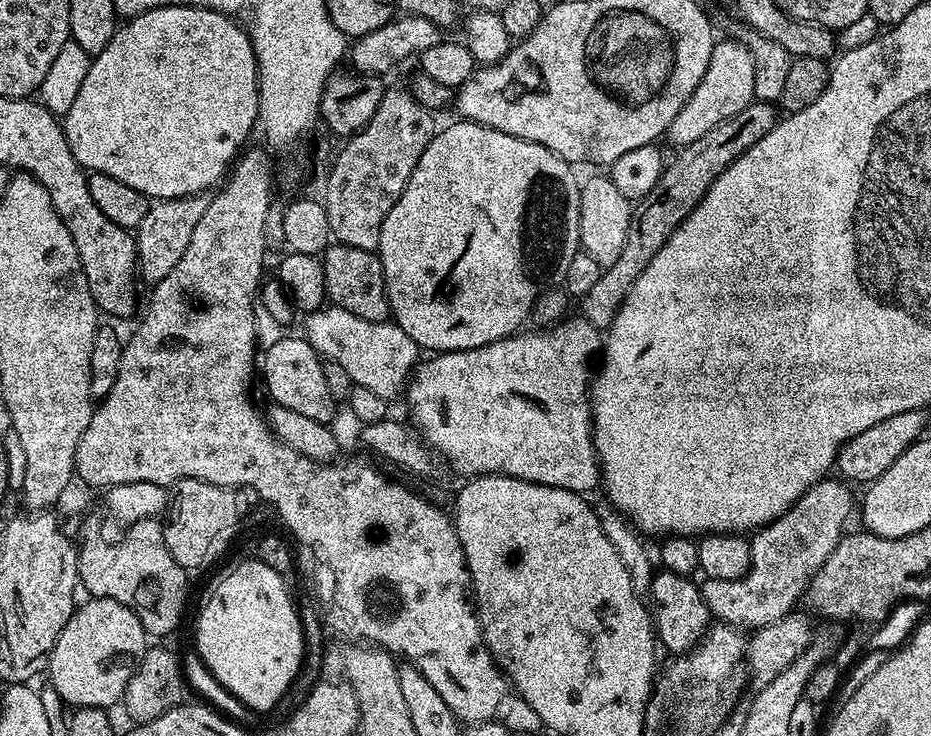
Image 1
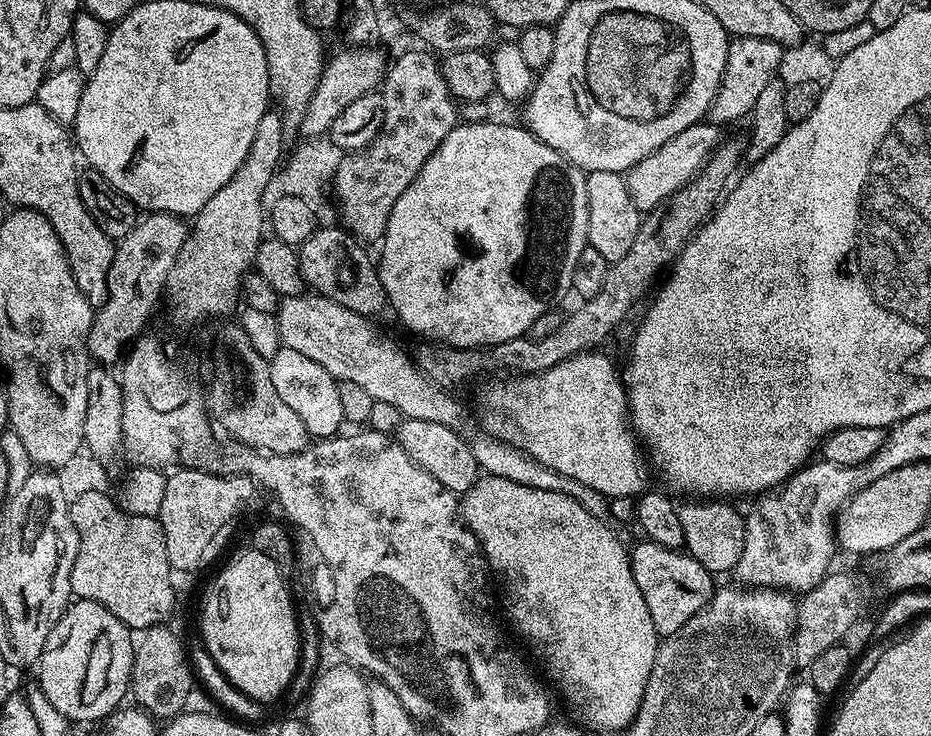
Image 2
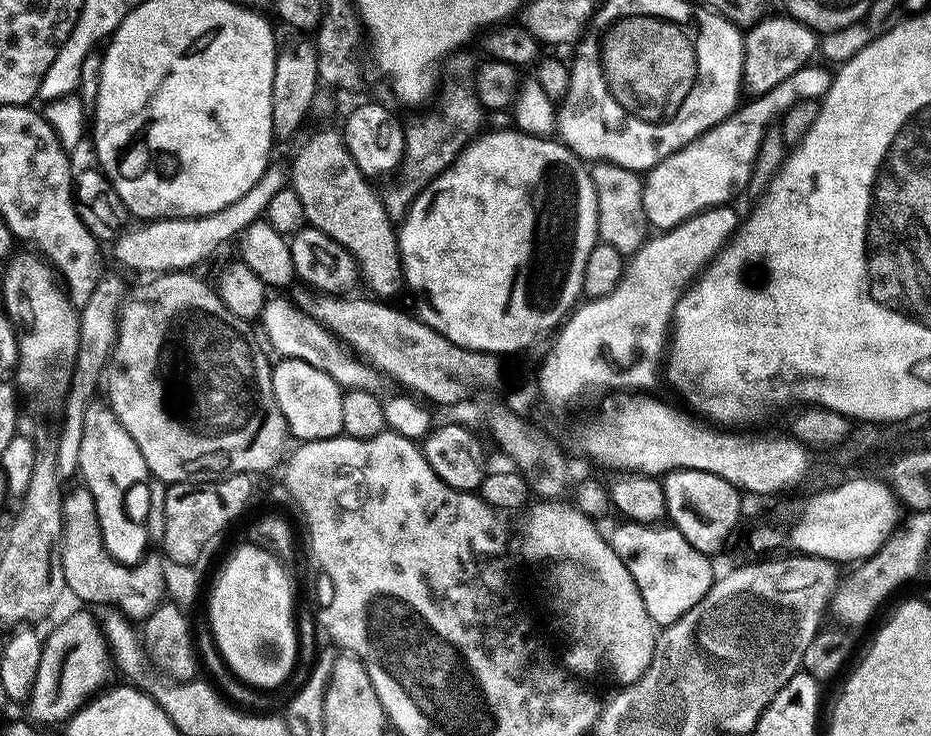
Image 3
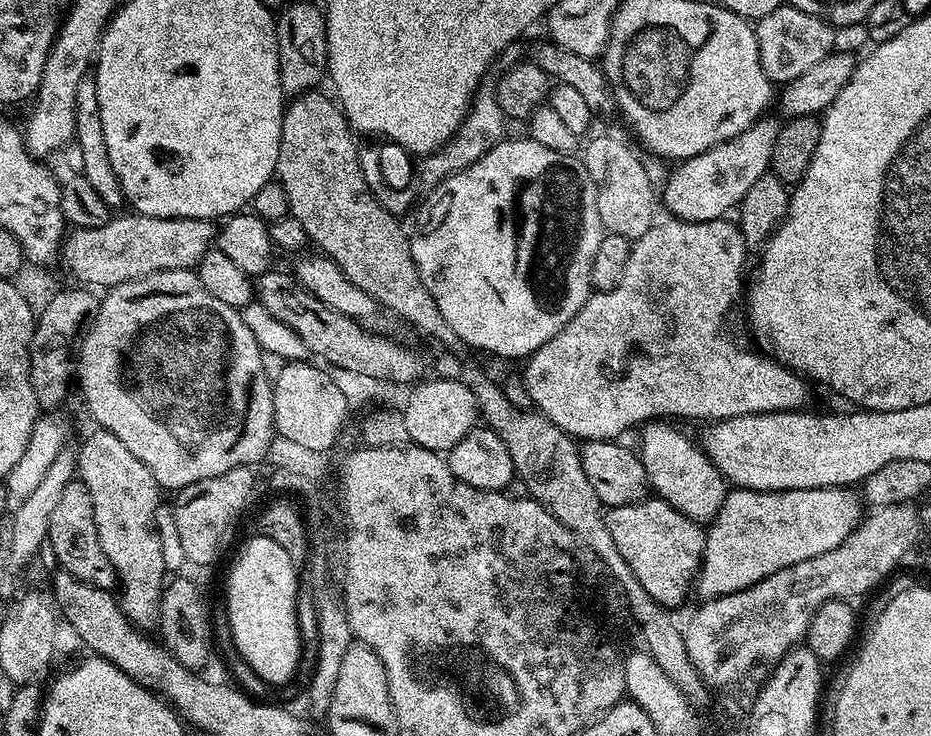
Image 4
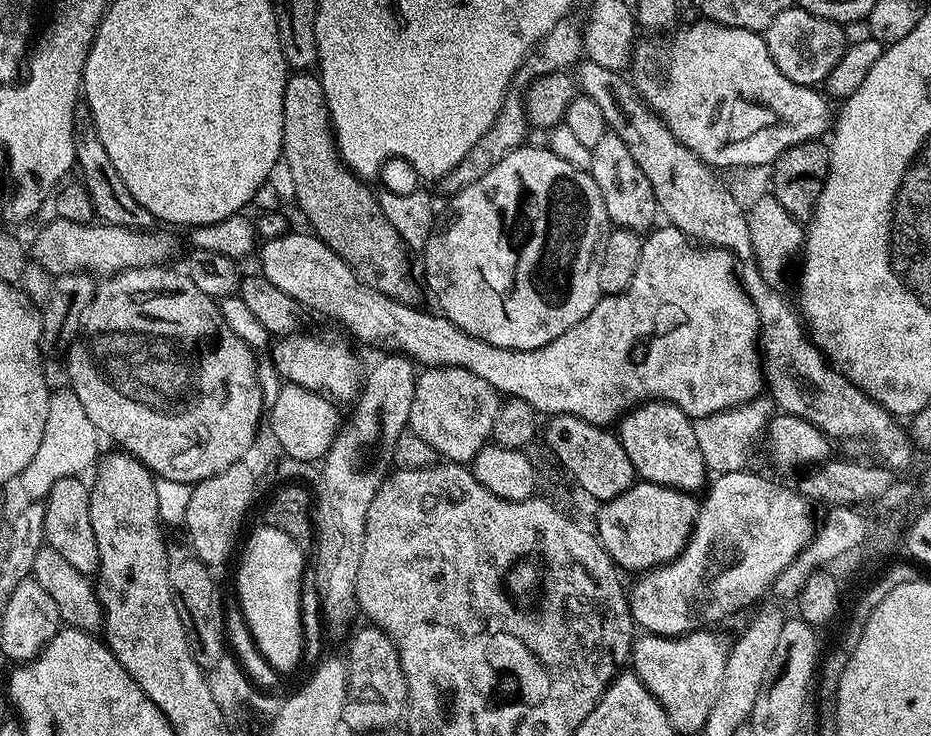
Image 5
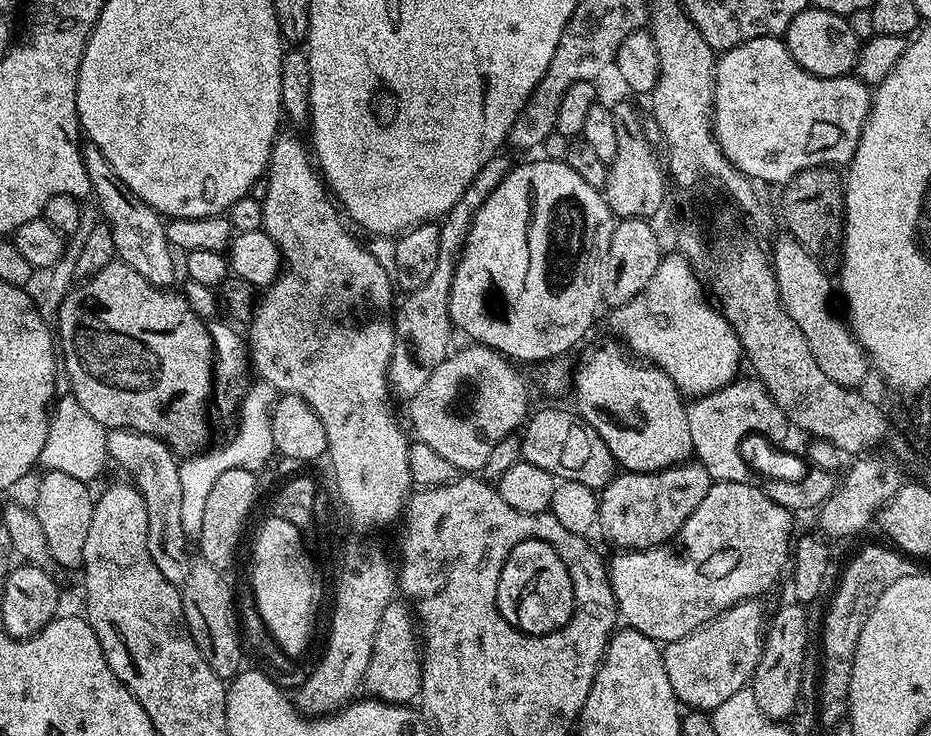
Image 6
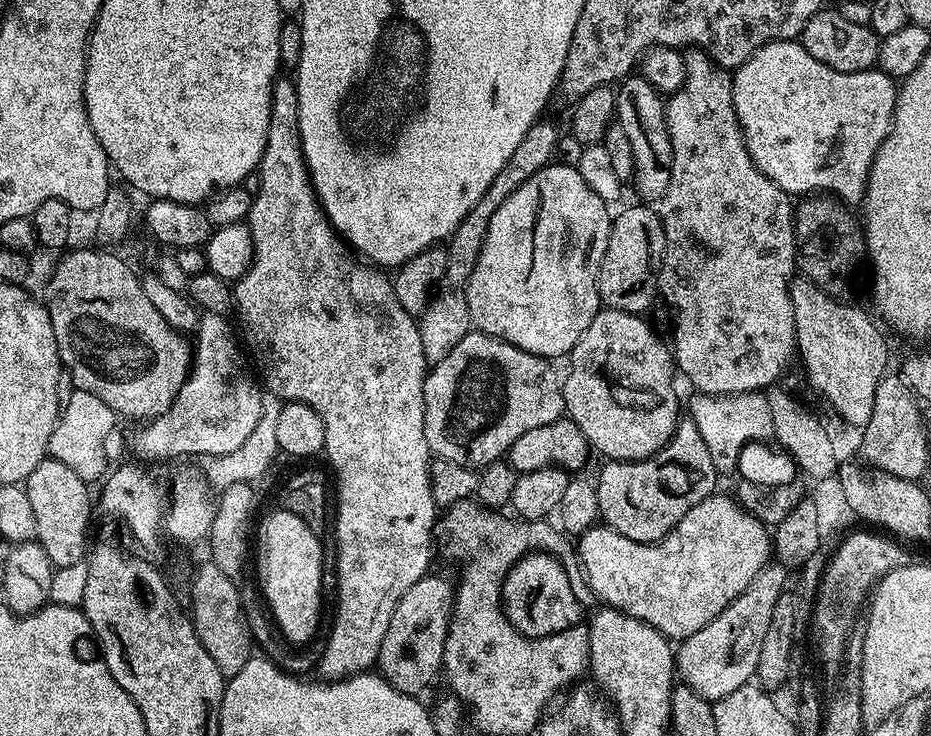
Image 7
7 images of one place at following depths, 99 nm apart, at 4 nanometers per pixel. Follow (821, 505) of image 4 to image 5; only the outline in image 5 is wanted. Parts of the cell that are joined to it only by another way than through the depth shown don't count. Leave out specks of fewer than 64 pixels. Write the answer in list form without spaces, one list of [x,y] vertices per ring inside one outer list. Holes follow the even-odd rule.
[[[748,471],[717,475],[712,489],[711,484],[707,489],[708,497],[703,497],[692,536],[678,559],[641,575],[633,588],[631,585],[632,619],[639,627],[641,624],[645,633],[679,637],[707,629],[710,626],[707,624],[716,624],[750,607],[755,600],[769,595],[778,574],[782,574],[782,570],[786,570],[786,566],[790,566],[790,562],[794,562],[794,558],[798,558],[800,551],[812,540],[813,505],[799,491],[796,493],[792,488],[783,488],[756,472]]]

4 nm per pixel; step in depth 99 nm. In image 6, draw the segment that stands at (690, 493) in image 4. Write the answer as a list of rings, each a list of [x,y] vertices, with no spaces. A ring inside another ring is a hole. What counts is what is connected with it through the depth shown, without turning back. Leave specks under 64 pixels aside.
[[[604,344],[601,348],[594,349],[585,358],[584,365],[577,370],[576,380],[574,376],[575,411],[579,412],[581,420],[587,422],[600,435],[602,442],[610,446],[610,454],[614,454],[617,465],[623,471],[661,472],[664,468],[673,468],[676,464],[685,463],[693,455],[693,449],[690,422],[687,420],[688,409],[682,394],[661,368],[637,362],[635,359],[627,360],[621,345],[616,344]]]

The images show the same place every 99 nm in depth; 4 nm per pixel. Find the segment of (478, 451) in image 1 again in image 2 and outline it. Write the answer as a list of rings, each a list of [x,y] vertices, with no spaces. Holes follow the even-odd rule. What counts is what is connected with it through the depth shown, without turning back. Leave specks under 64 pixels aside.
[[[589,350],[550,366],[550,370],[516,374],[497,380],[500,381],[485,394],[484,409],[480,412],[480,424],[485,432],[519,448],[542,466],[558,474],[566,474],[609,498],[636,498],[645,491],[644,483],[648,480],[650,468],[630,423],[628,392],[624,388],[621,373],[612,365],[610,357],[603,356],[600,350]]]

